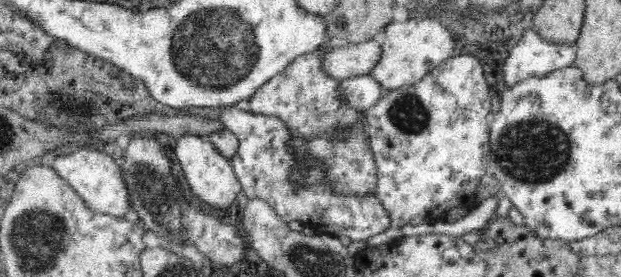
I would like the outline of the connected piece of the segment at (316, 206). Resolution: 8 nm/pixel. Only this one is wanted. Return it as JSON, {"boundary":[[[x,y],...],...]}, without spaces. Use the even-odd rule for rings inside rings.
{"boundary":[[[241,100],[237,105],[223,107],[219,120],[224,128],[238,138],[238,148],[230,158],[242,191],[251,199],[260,199],[271,206],[286,223],[303,222],[317,234],[347,236],[355,242],[367,240],[383,233],[391,226],[387,212],[378,198],[346,198],[332,194],[325,185],[307,185],[302,189],[289,181],[289,166],[293,164],[291,155],[285,151],[289,129],[276,116],[253,114],[249,100]]]}

